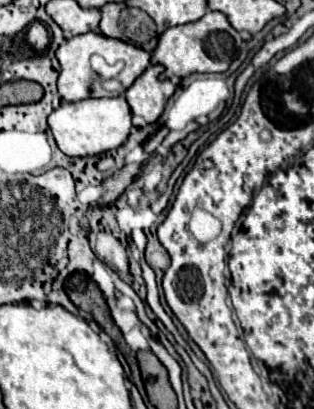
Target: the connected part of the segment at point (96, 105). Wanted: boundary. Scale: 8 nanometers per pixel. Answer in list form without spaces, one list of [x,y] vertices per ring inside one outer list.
[[[124,97],[114,99],[84,99],[80,103],[62,101],[58,109],[48,117],[48,125],[56,139],[56,145],[68,157],[90,157],[120,147],[132,129],[130,107]]]

